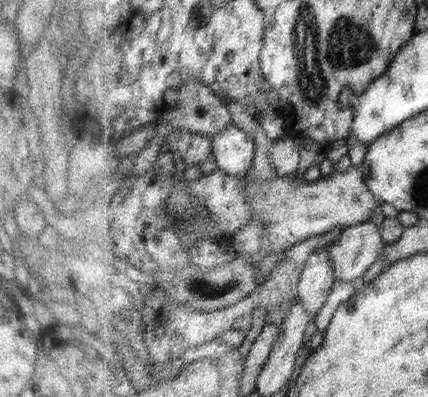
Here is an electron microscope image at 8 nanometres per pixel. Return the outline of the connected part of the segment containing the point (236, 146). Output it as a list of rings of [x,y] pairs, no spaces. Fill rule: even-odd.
[[[232,124],[211,139],[216,166],[226,174],[238,176],[253,166],[256,144],[252,135]]]

